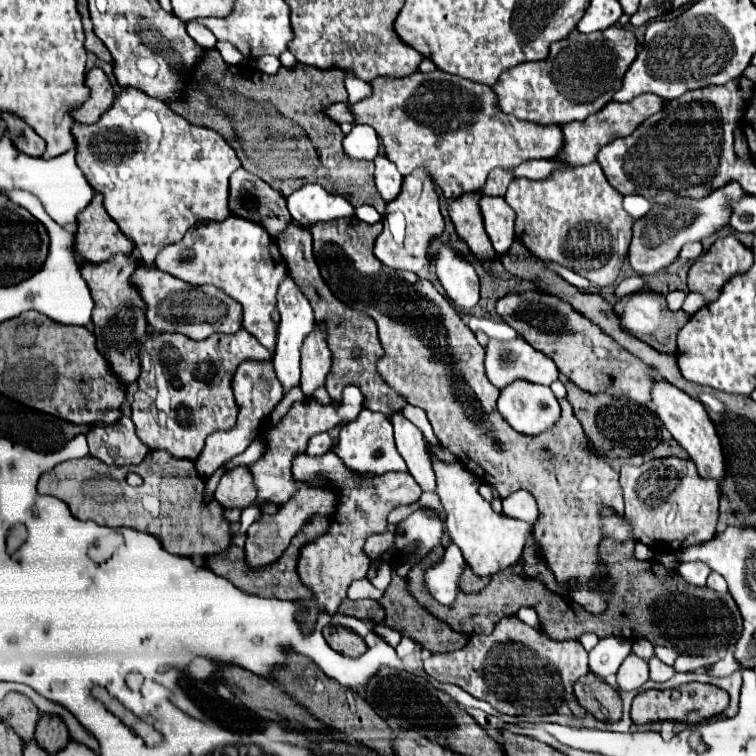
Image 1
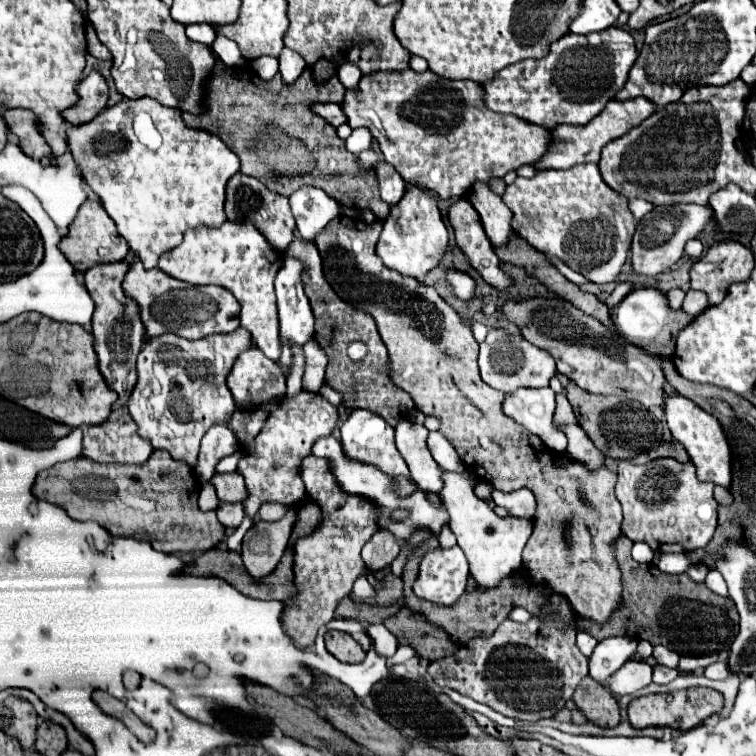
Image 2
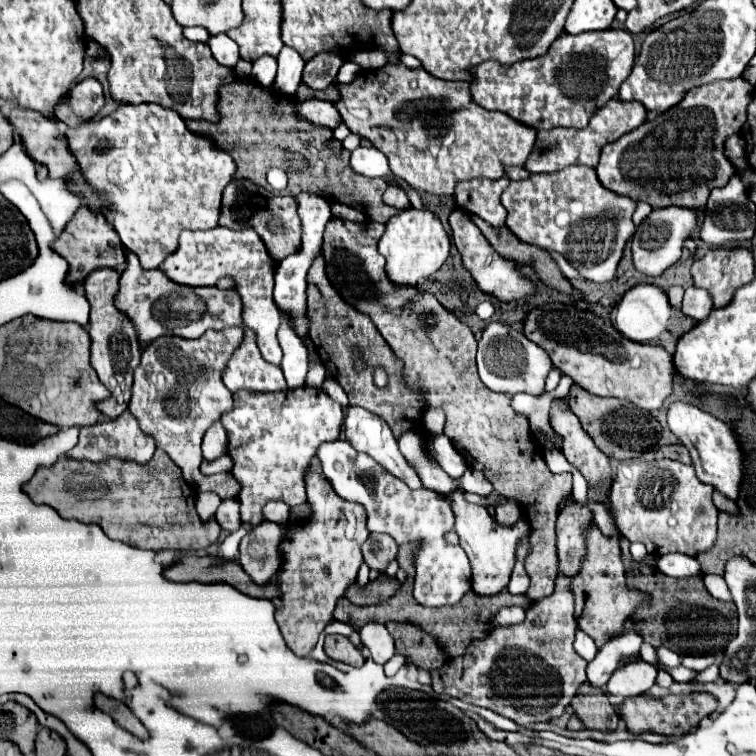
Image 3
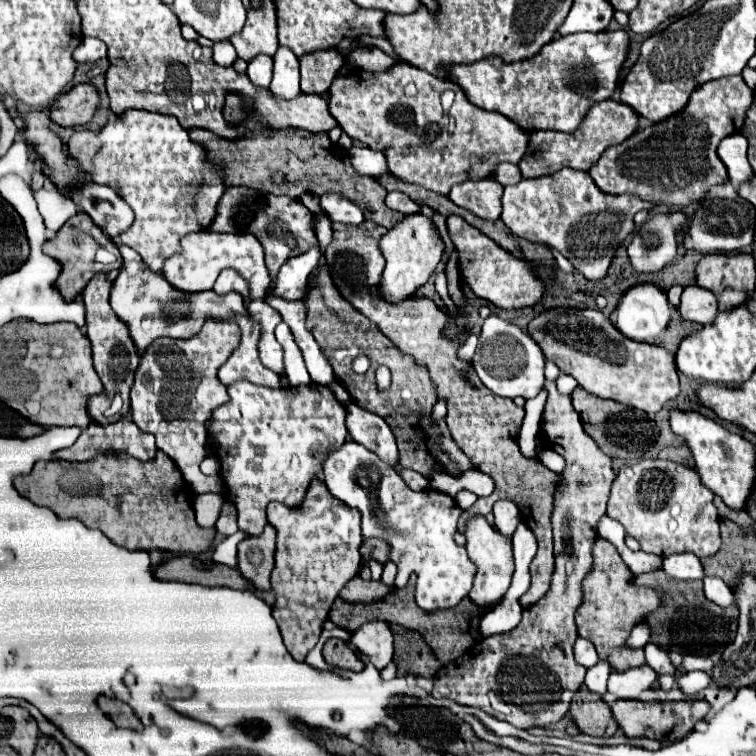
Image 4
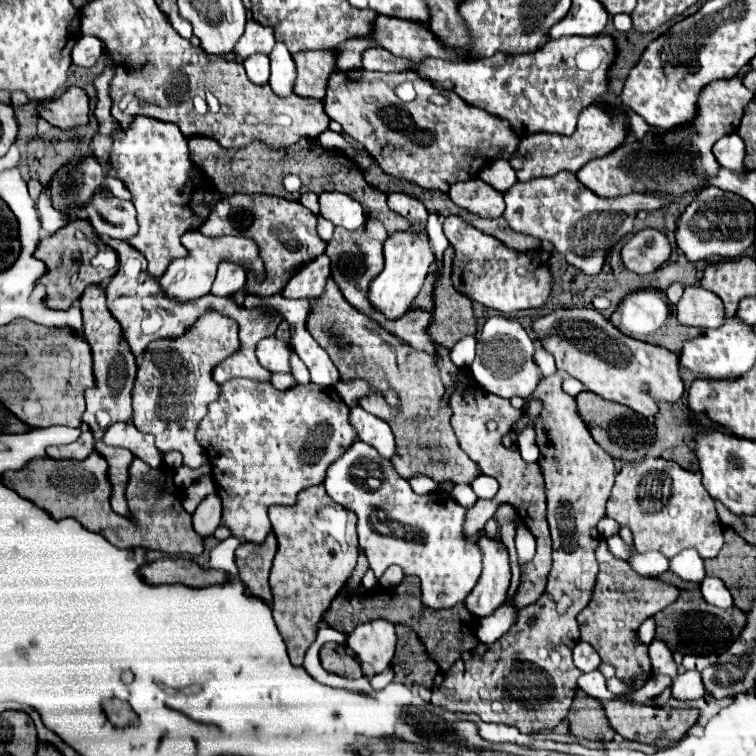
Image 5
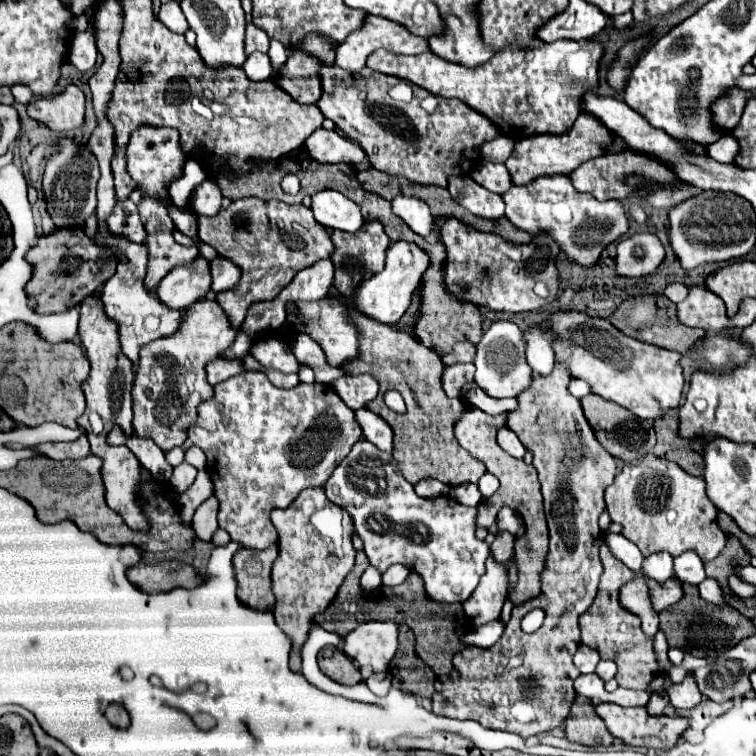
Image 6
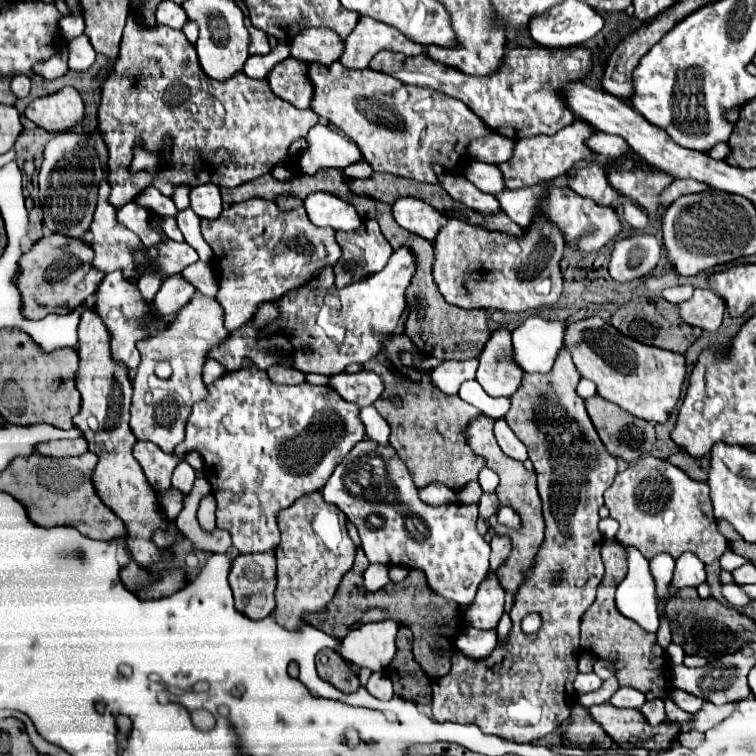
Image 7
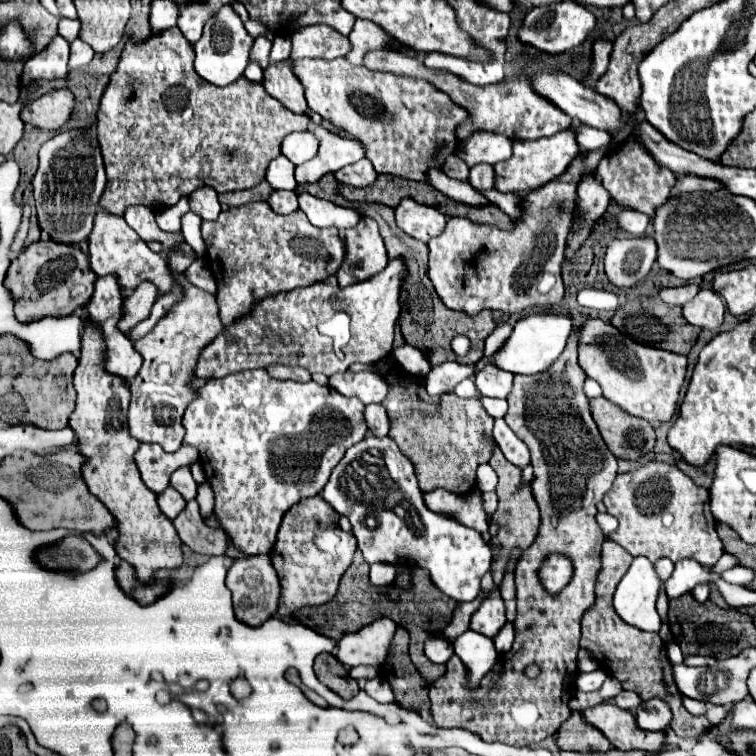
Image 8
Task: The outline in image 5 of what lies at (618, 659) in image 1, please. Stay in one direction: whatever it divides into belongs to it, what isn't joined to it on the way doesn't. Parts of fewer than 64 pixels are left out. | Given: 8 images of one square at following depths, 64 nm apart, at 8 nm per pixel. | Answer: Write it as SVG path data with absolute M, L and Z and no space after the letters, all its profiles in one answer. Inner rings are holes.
M652 618L644 620L642 626L638 628L638 642L640 642L640 644L650 644L652 638L654 638L654 628L656 628L656 624L654 624ZM598 668L592 670L592 672L588 672L588 674L584 674L584 676L580 676L580 678L578 678L578 686L580 686L588 696L594 696L594 698L598 698L598 700L620 698L620 696L608 692L608 688L606 688L606 678L604 678L604 674L602 674Z

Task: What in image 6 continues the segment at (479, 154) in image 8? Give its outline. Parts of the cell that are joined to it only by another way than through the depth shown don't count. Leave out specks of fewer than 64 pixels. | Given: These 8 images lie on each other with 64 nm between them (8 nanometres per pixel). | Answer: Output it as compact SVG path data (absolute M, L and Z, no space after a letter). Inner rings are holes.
M500 136L492 142L486 142L482 146L482 154L492 162L506 162L512 148L514 148L514 140L510 140L508 136Z

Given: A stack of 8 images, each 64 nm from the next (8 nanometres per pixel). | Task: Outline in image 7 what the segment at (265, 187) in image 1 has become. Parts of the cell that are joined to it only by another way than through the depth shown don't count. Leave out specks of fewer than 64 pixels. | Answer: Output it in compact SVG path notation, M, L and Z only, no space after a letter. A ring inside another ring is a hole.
M246 200L222 210L216 220L202 218L202 236L214 250L214 268L218 272L220 290L218 304L224 308L226 328L238 330L246 324L258 304L274 302L282 294L302 286L324 264L336 264L340 246L332 228L318 228L306 216L306 208L282 212L270 200Z

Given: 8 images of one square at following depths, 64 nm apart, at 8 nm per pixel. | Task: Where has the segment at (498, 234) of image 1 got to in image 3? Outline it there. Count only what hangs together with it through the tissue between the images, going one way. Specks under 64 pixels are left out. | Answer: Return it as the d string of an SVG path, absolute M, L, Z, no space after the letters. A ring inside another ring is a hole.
M506 177L500 180L468 180L456 186L454 200L460 208L480 216L492 228L506 228L506 208L500 202L502 190L507 188L510 180Z

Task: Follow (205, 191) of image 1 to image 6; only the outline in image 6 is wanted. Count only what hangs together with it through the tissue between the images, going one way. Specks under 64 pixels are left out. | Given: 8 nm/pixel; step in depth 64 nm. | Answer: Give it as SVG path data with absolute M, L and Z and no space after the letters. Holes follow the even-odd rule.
M138 126L126 144L126 170L130 178L138 184L142 192L142 200L138 204L138 212L142 224L146 228L146 242L148 248L148 272L146 272L146 288L156 288L158 282L176 266L186 264L198 256L198 250L180 246L174 240L174 222L170 218L170 184L182 178L182 170L186 164L186 152L180 146L180 134L176 128L156 128L156 126Z

